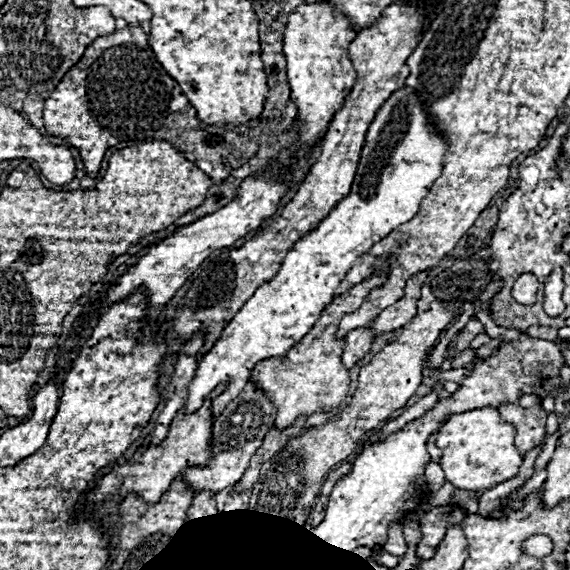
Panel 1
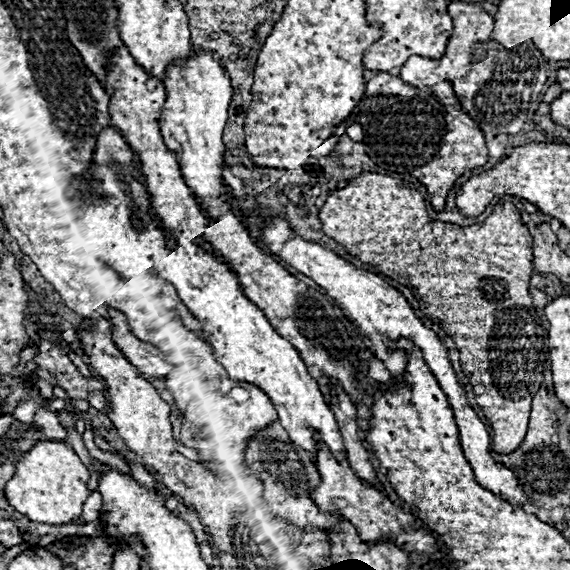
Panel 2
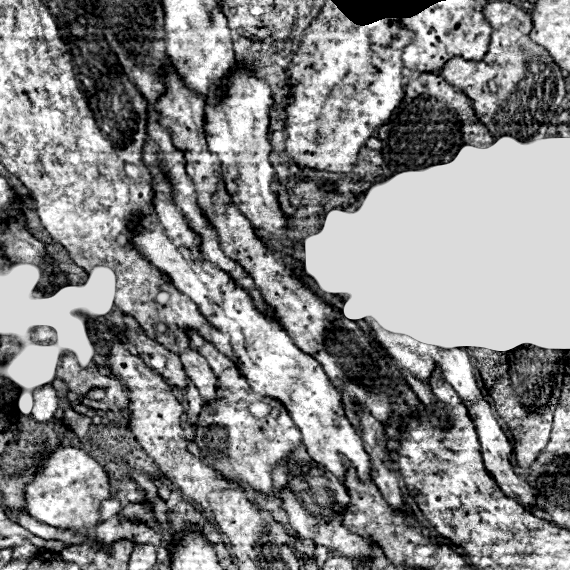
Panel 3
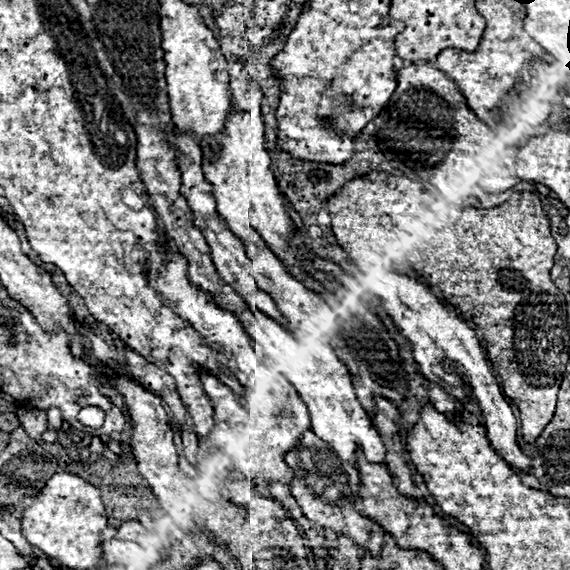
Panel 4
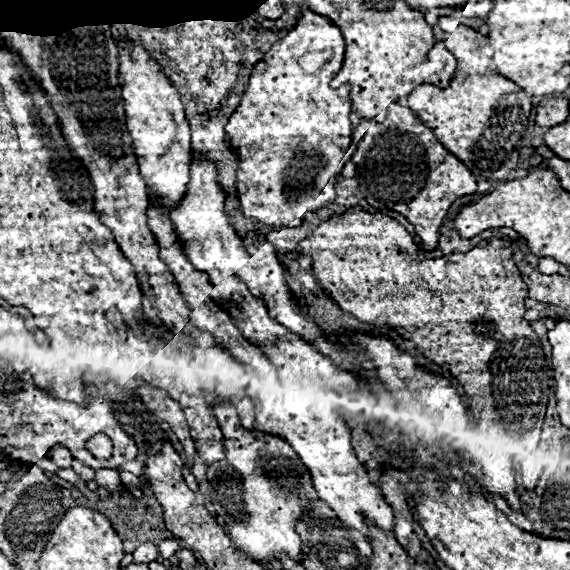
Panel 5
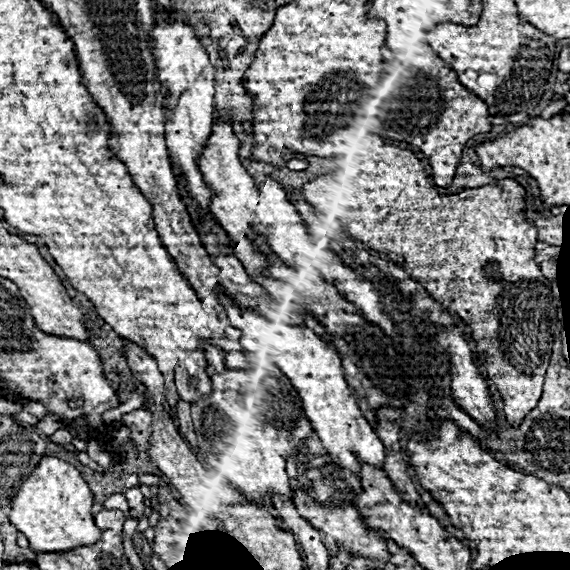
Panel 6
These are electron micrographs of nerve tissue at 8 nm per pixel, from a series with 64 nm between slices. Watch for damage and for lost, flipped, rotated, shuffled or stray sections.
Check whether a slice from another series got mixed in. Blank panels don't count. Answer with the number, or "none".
none

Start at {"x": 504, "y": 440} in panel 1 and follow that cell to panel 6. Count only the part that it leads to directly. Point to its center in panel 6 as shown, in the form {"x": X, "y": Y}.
{"x": 54, "y": 508}

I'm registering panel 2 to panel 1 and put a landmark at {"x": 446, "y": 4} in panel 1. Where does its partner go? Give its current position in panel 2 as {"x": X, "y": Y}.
{"x": 69, "y": 37}

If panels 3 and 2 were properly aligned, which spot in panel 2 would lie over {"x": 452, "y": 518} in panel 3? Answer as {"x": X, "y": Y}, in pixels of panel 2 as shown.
{"x": 430, "y": 504}

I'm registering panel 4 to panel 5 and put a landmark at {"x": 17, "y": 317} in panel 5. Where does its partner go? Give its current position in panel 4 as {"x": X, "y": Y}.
{"x": 48, "y": 271}

